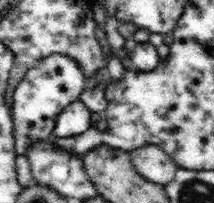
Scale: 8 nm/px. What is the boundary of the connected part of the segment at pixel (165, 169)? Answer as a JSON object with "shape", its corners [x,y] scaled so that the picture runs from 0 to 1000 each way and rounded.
{"shape":[[[701,709],[603,749],[607,783],[664,877],[724,906],[790,906],[822,867],[822,798],[752,724]]]}

